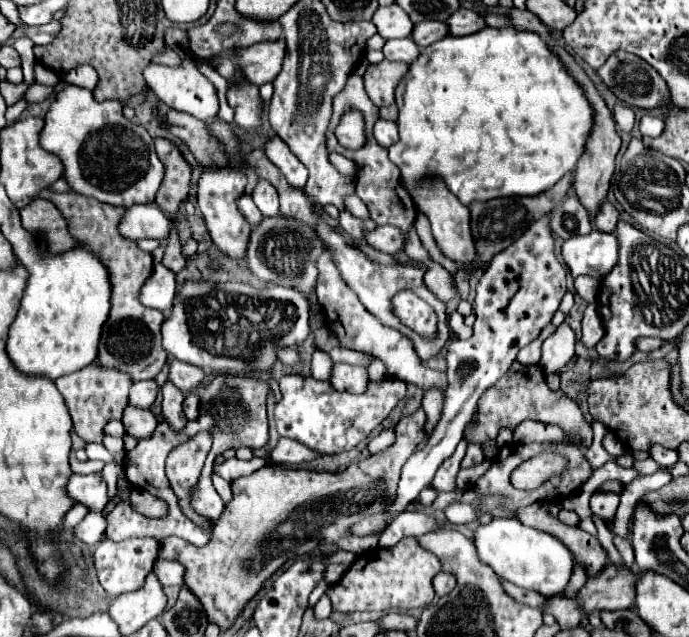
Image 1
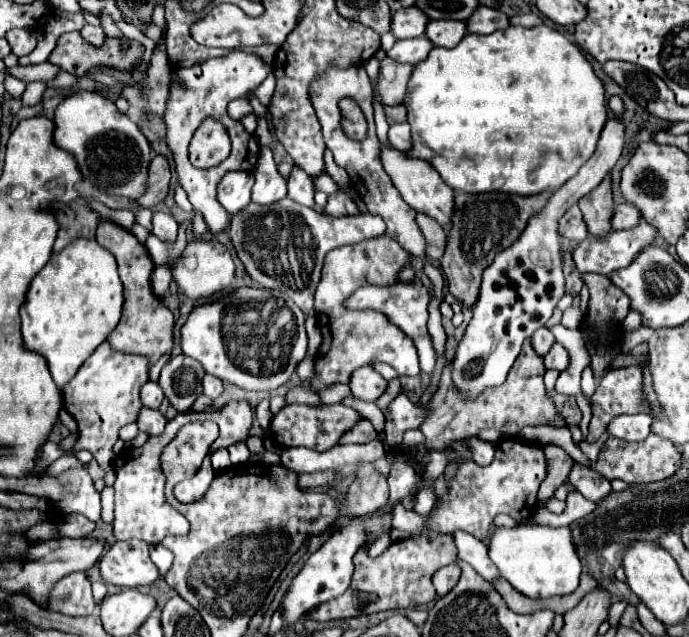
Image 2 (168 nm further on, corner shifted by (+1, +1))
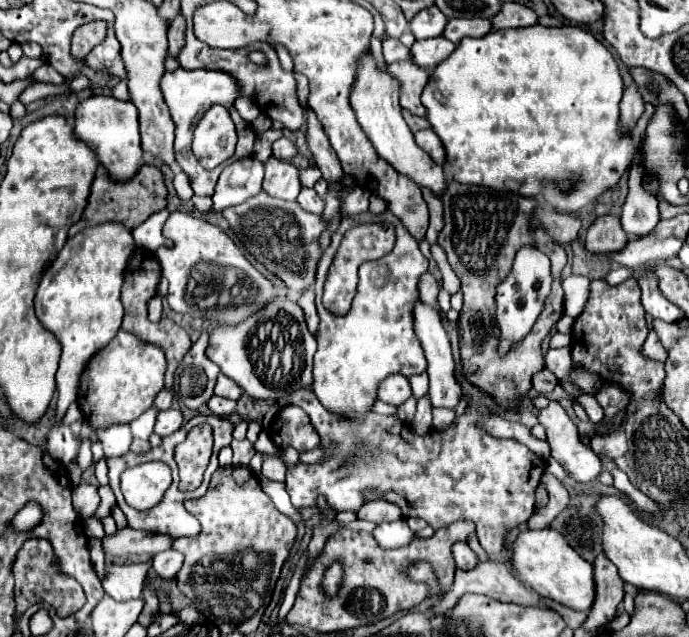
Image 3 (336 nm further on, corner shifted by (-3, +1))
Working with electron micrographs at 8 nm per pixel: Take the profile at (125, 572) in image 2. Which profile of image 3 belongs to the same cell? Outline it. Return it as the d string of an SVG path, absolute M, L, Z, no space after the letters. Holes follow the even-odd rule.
M167 549L167 551L157 553L157 555L153 557L153 569L155 569L155 573L161 575L163 579L173 579L173 577L179 573L181 565L183 565L183 557L181 557L181 553L175 551L175 549Z

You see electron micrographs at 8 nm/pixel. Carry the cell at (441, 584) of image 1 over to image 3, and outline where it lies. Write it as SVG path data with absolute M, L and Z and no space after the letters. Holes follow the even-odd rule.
M455 543L453 545L453 555L455 555L455 561L457 561L457 567L459 569L473 569L473 565L477 565L479 563L479 559L477 559L477 555L469 549L469 545L467 543Z

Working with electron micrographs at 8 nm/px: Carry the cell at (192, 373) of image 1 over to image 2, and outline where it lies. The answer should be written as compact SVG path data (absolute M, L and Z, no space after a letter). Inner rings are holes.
M207 373L203 377L201 385L203 385L203 395L207 395L211 399L217 399L221 395L221 391L223 391L223 381L213 377L213 375L207 375Z

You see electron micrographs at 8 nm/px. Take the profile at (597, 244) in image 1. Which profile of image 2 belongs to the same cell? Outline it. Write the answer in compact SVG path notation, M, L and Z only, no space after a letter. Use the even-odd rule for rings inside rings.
M641 221L637 227L625 231L611 231L605 237L587 237L573 249L573 261L579 273L609 275L633 261L633 257L653 239L657 231Z

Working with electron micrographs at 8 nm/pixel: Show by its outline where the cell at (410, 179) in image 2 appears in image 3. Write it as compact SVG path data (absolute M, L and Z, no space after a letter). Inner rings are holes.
M365 51L365 55L361 55L361 59L357 61L357 73L349 95L351 107L355 111L361 129L365 131L365 135L371 139L373 147L385 161L393 163L393 167L399 173L411 177L417 185L429 187L435 195L441 195L447 185L443 177L443 169L415 143L413 133L401 115L403 109L399 105L399 85L401 83L389 73L387 65L379 67L373 59L373 53Z

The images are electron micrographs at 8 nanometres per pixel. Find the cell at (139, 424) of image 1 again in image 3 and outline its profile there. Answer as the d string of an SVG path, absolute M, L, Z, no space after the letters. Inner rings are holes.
M167 409L157 415L155 433L161 437L167 437L167 435L175 433L181 425L183 425L183 413L179 409Z

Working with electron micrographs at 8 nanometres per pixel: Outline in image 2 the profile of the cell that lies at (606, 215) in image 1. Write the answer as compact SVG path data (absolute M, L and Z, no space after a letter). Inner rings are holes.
M615 205L615 211L613 211L613 217L611 217L611 227L613 229L629 229L629 227L635 227L639 223L639 213L633 205Z

